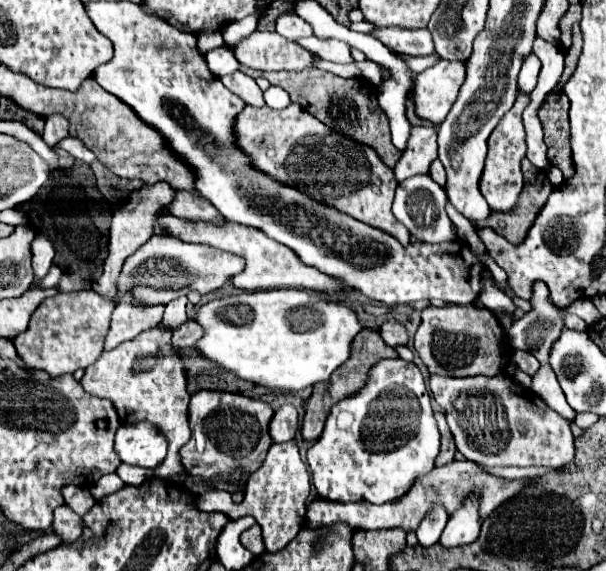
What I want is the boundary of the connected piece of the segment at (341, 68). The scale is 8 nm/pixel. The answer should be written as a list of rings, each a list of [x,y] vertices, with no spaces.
[[[330,63],[328,71],[340,75],[340,77],[358,77],[358,75],[362,75],[360,69],[356,67],[356,63]]]

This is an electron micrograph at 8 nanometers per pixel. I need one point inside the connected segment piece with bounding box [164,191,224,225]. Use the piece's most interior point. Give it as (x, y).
(186, 205)

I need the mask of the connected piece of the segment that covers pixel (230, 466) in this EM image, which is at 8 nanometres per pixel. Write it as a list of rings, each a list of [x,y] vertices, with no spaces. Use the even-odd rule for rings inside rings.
[[[198,391],[190,399],[188,417],[192,437],[180,449],[180,461],[188,475],[196,475],[206,483],[212,483],[214,489],[228,493],[244,491],[248,477],[264,463],[272,439],[268,433],[268,423],[274,415],[274,409],[260,401],[246,397],[242,393],[224,393],[224,391]],[[200,469],[200,471],[194,471]],[[234,469],[242,469],[242,477],[236,483],[232,479]]]

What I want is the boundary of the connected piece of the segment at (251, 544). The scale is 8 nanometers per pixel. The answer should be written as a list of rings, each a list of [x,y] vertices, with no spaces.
[[[252,525],[250,529],[246,529],[246,531],[240,535],[240,543],[242,543],[248,551],[252,551],[252,553],[256,553],[256,555],[262,555],[262,553],[264,553],[264,543],[262,543],[262,529],[260,529],[260,525]]]

